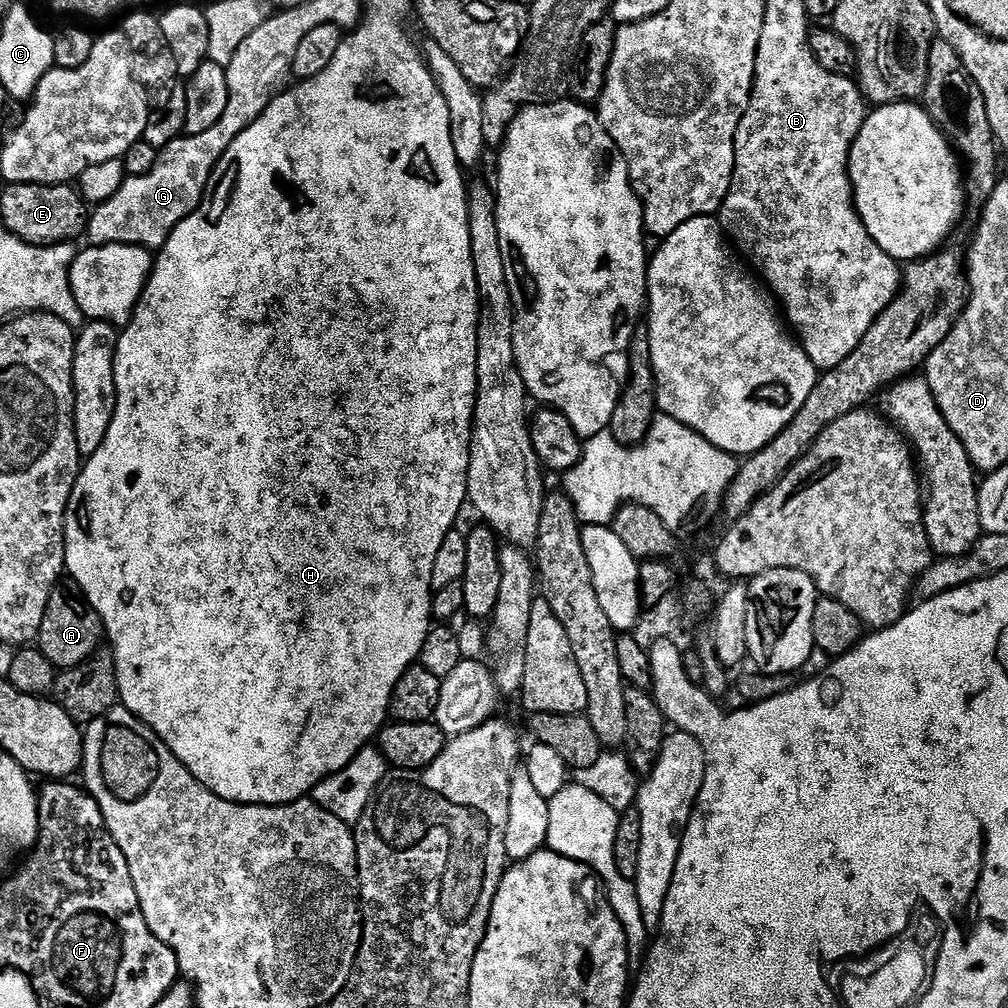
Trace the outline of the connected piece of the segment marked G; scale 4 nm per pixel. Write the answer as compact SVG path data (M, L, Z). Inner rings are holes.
M228 66L226 70L229 97L226 111L218 118L217 125L204 134L182 134L165 148L159 149L156 165L150 174L127 177L111 198L97 203L88 218L86 240L89 245L99 246L113 241L134 244L141 239L139 236L145 236L163 246L168 241L168 235L204 201L204 194L212 182L212 171L226 154L230 142L234 142L242 130L261 116L270 98L268 80L264 80L264 84L260 84L260 80L256 80L256 84L240 84L240 76L232 76L232 69ZM204 135L208 136L208 140L204 140Z

